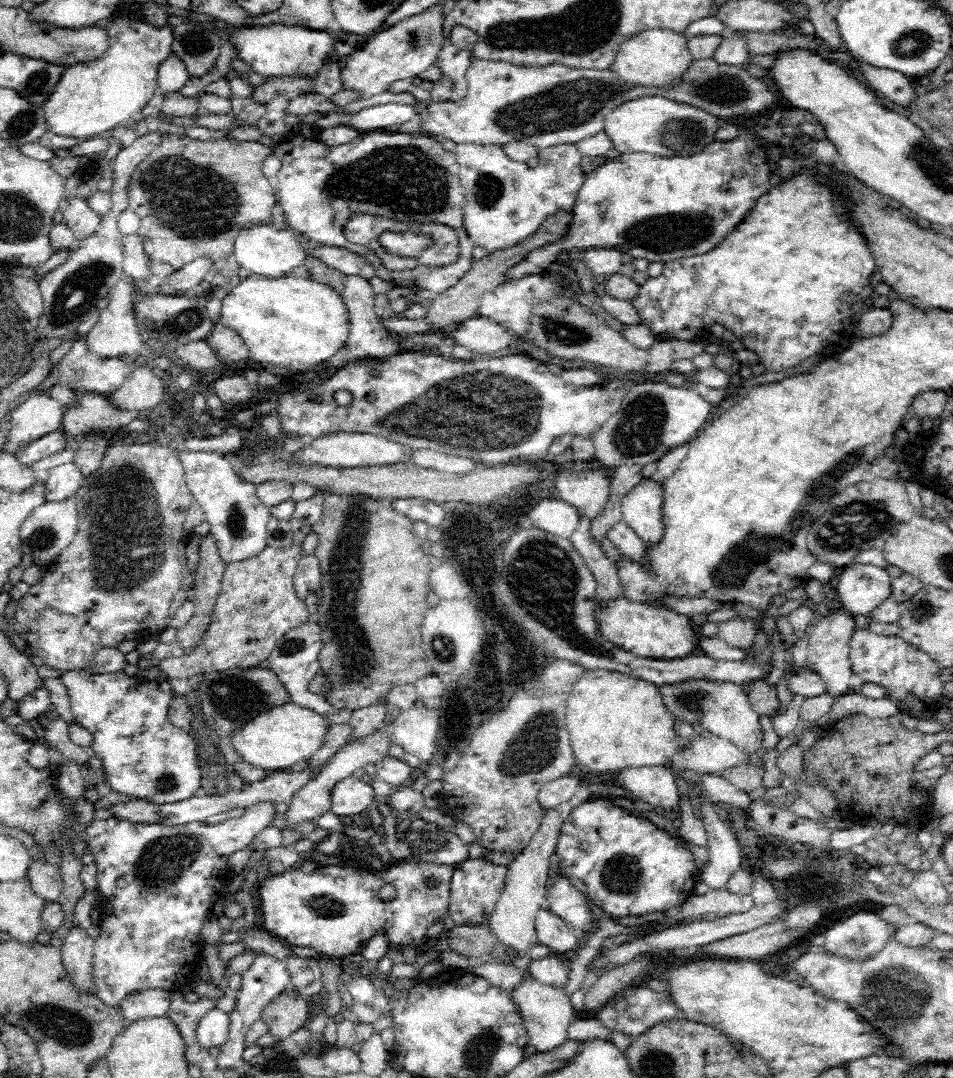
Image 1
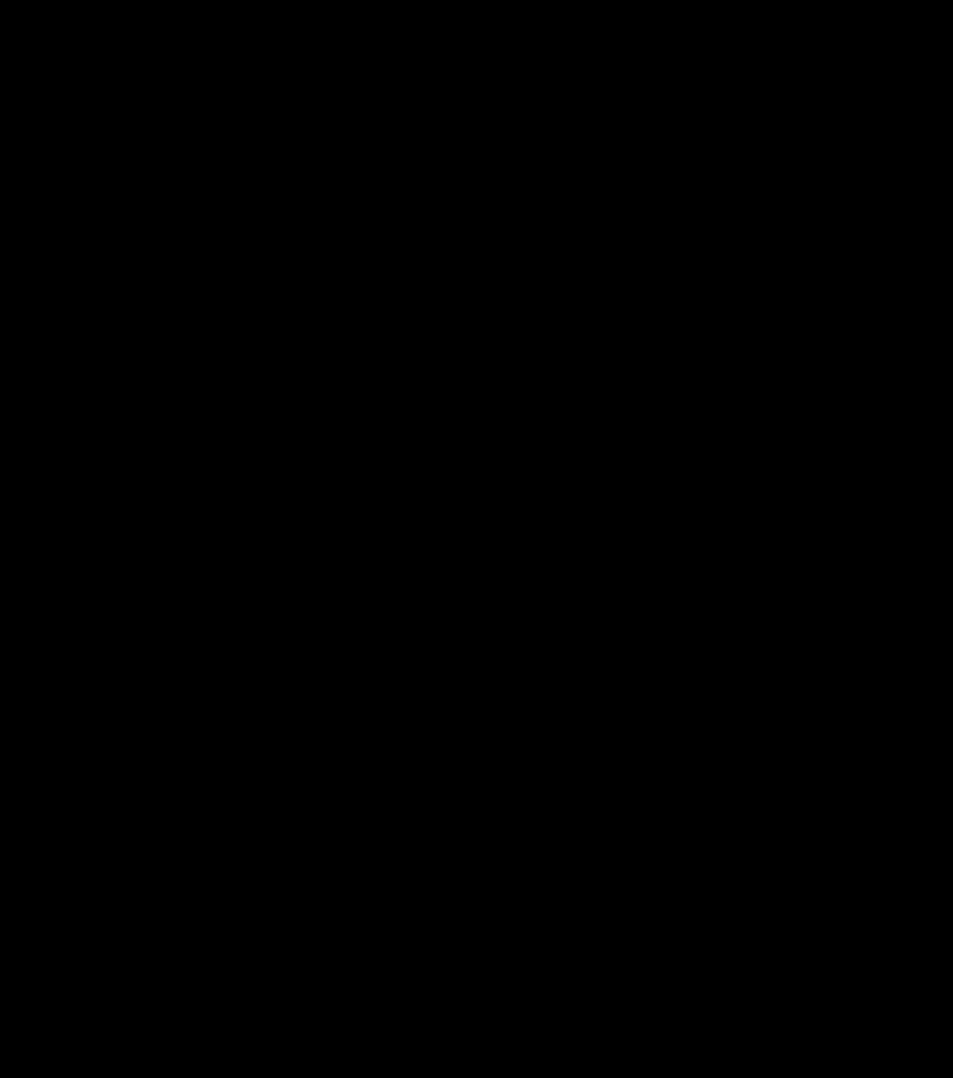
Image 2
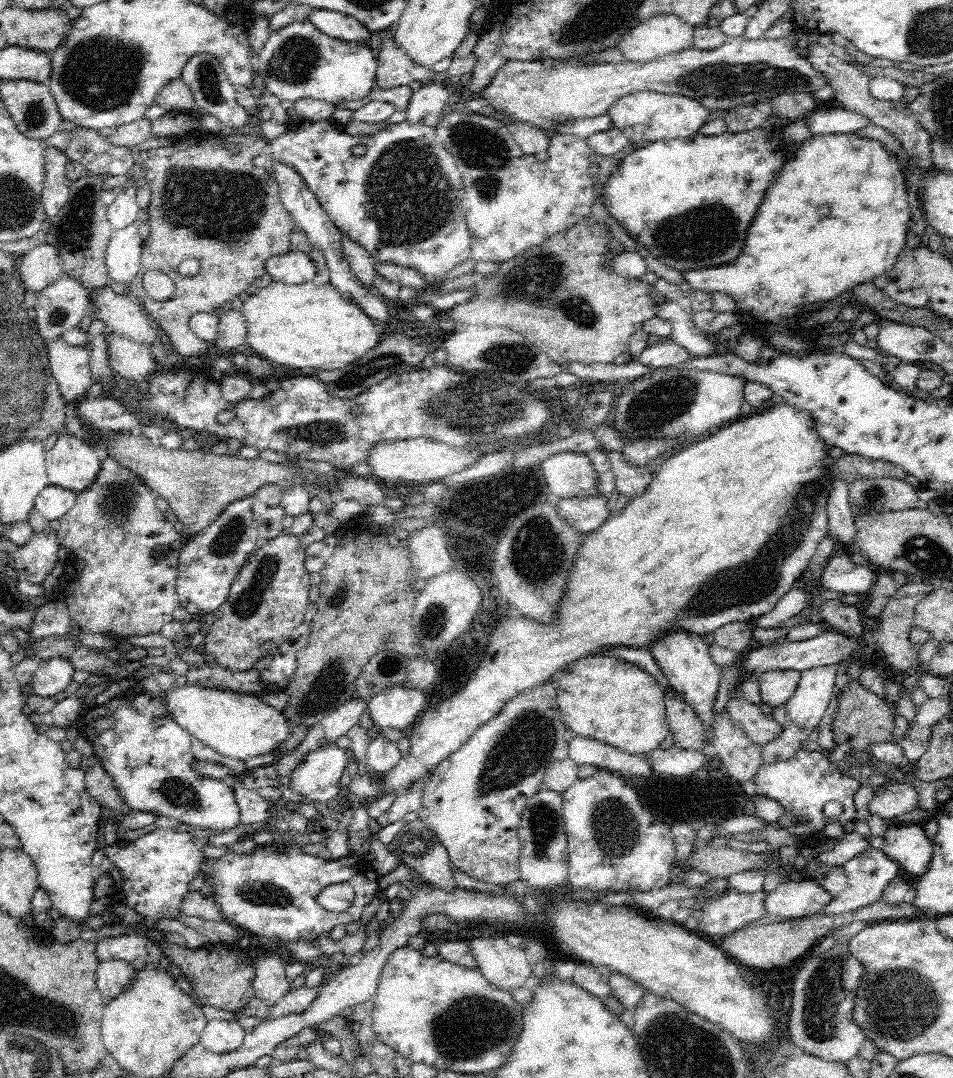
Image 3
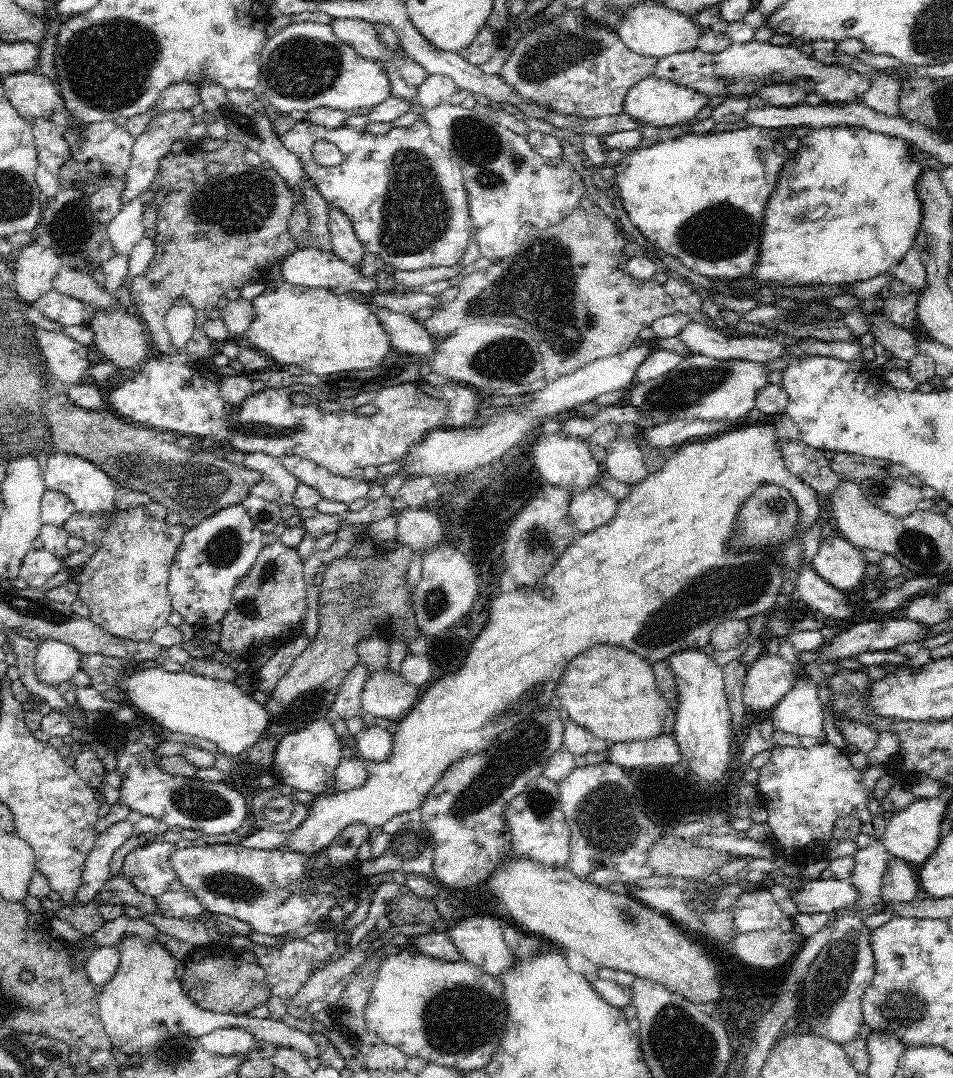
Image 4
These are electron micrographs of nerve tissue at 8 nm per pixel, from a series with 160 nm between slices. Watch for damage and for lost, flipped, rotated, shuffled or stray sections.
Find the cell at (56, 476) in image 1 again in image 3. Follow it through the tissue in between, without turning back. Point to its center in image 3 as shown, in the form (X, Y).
(54, 503)

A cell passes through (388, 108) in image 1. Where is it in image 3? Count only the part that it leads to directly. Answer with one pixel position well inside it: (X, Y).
(426, 103)

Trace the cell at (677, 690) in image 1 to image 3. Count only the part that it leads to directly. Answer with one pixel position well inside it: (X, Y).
(756, 725)

